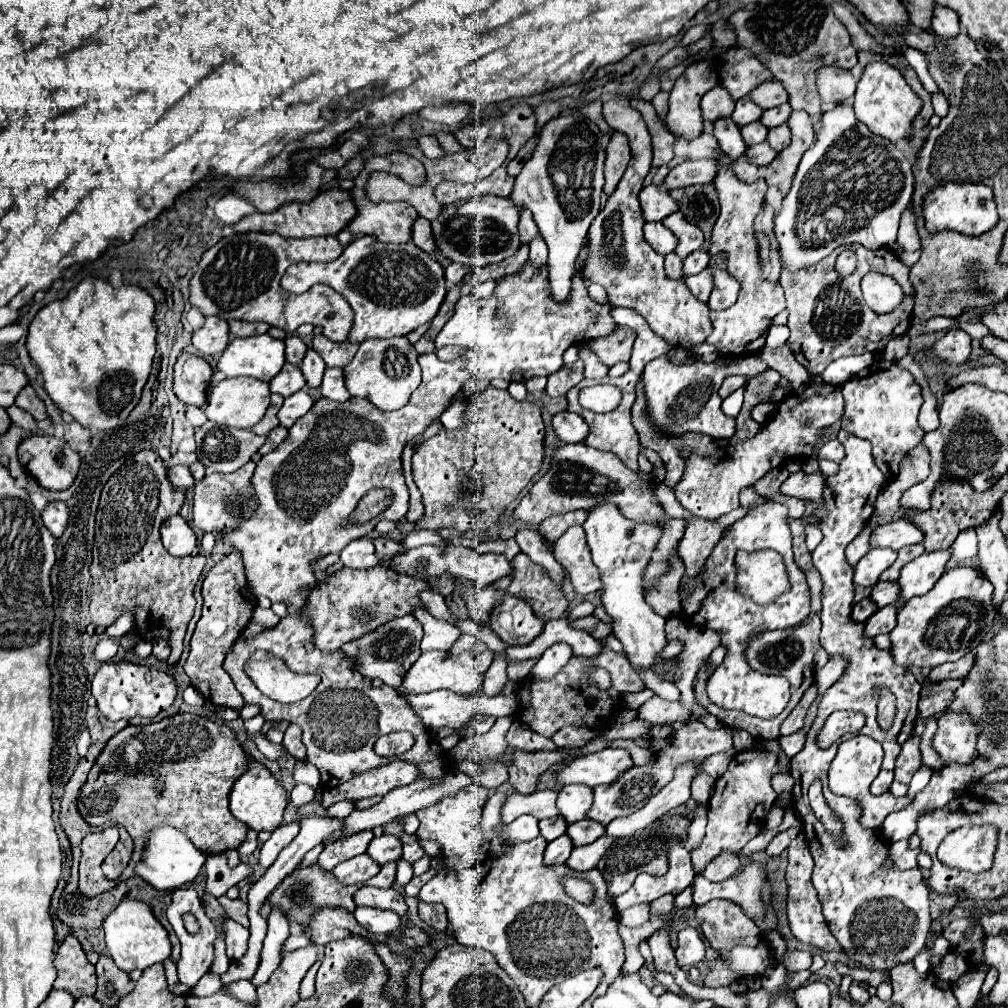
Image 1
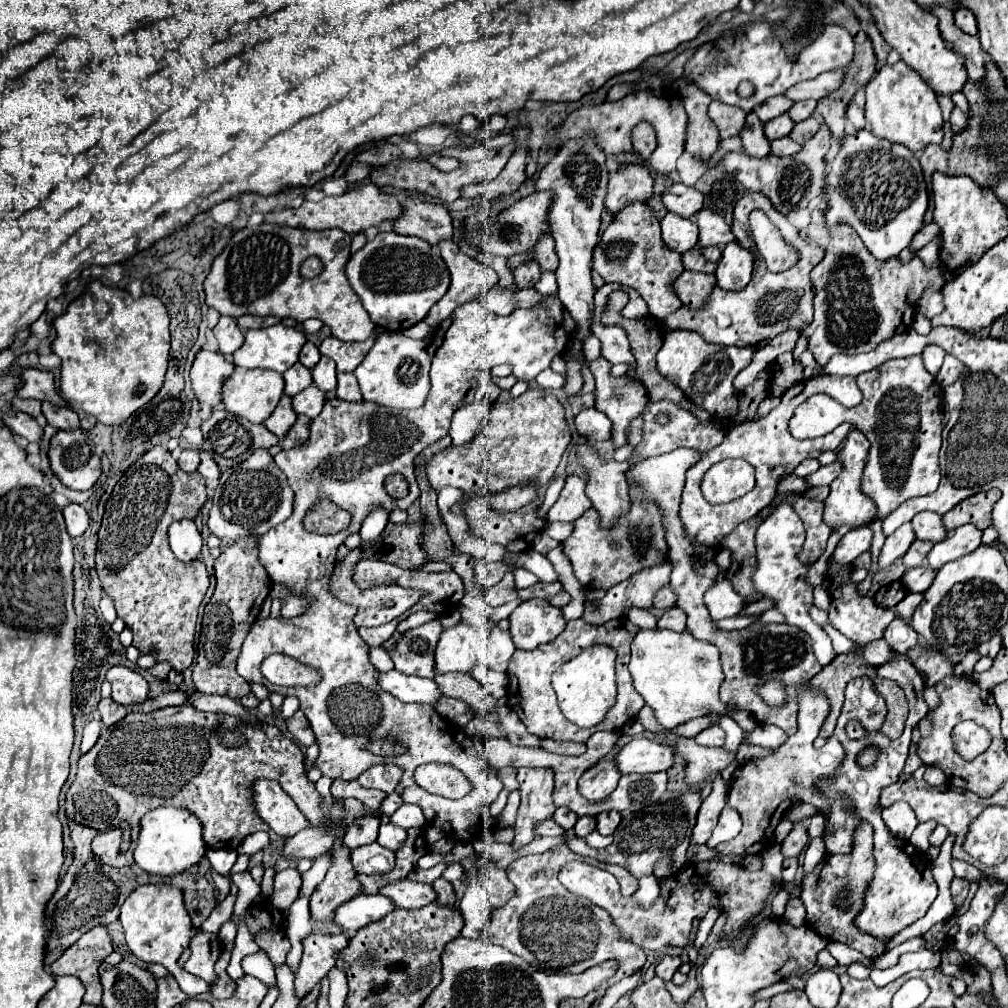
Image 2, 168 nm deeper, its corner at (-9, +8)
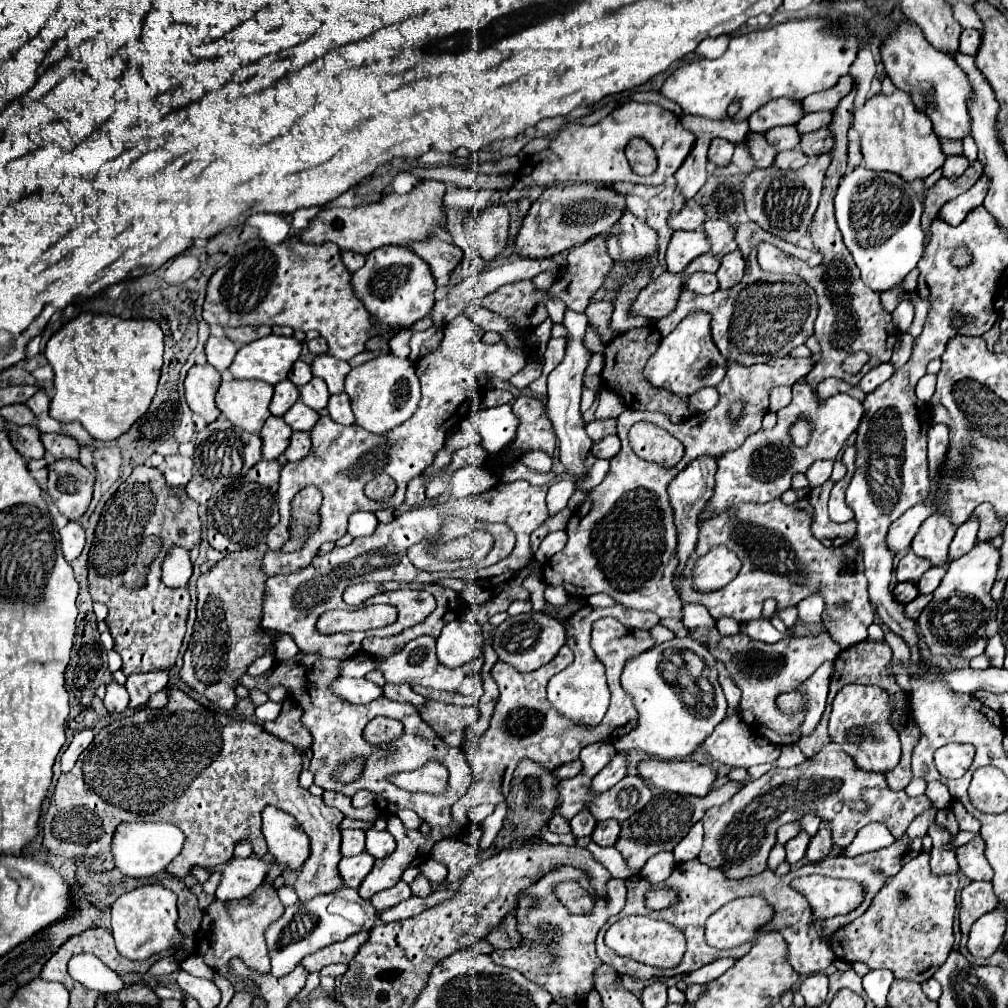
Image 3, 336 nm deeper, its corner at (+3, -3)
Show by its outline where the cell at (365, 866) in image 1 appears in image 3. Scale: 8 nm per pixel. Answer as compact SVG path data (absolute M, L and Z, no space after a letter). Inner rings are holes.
M368 852L350 856L350 858L342 858L338 864L340 876L344 880L344 886L348 888L358 888L360 882L368 876L368 872L374 866L374 858Z

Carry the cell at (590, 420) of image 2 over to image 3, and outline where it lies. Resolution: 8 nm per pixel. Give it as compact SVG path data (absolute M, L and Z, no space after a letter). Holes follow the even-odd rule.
M606 436L602 442L598 442L594 448L592 448L592 454L596 458L614 458L616 454L620 452L620 438L618 436Z

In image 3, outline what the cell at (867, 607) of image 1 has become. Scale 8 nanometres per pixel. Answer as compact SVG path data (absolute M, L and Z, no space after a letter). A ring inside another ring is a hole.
M902 582L902 584L898 584L898 586L894 588L894 596L896 596L896 600L900 600L902 604L912 602L918 594L920 594L920 592L918 592L916 582Z

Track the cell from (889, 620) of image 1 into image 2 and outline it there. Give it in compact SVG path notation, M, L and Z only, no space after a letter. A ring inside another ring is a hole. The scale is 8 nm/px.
M908 593L908 595L896 605L896 613L898 613L902 619L910 619L920 601L922 601L922 593L916 593L916 595L914 595L914 593Z

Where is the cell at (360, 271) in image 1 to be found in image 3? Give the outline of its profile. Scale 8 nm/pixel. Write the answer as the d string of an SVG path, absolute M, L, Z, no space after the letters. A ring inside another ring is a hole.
M382 246L370 252L366 264L352 274L352 286L376 322L402 328L410 328L416 320L428 316L436 290L430 266L404 246Z

